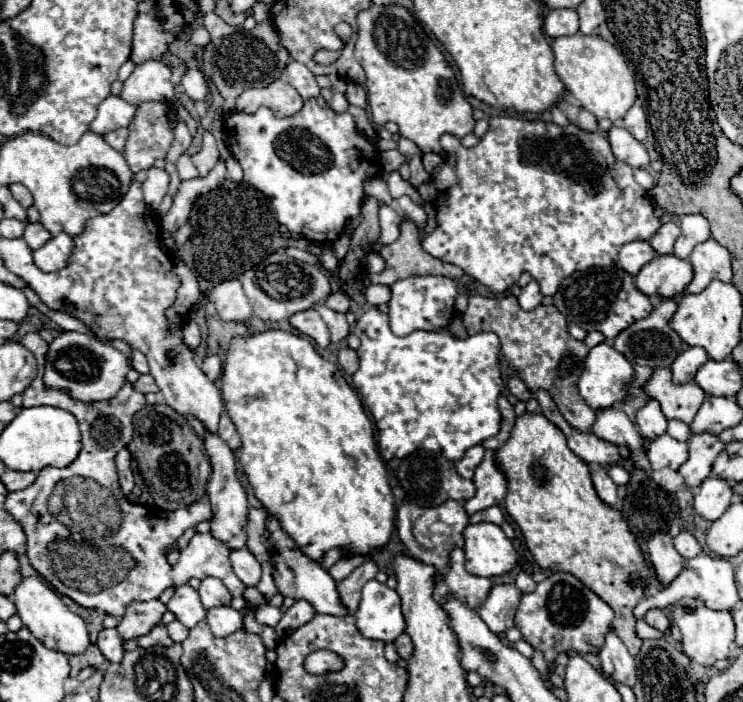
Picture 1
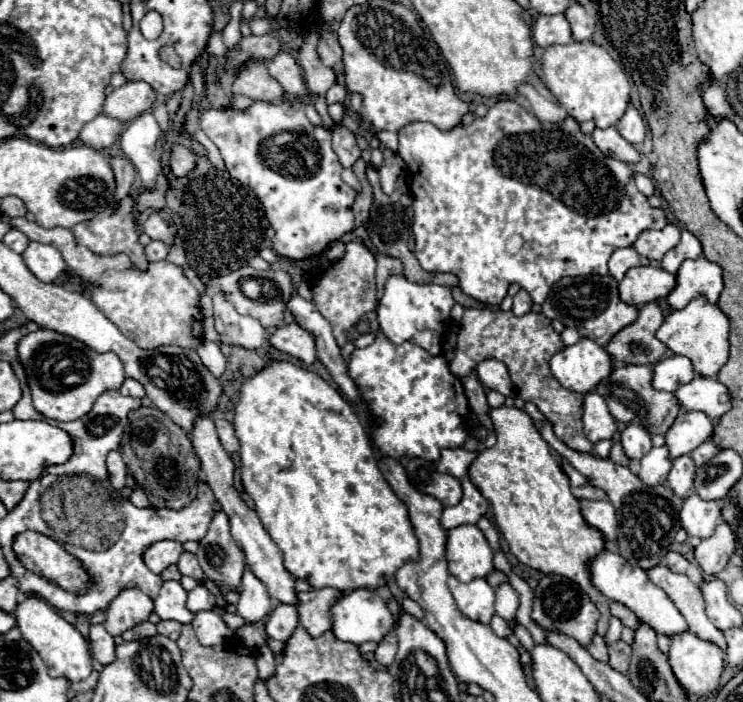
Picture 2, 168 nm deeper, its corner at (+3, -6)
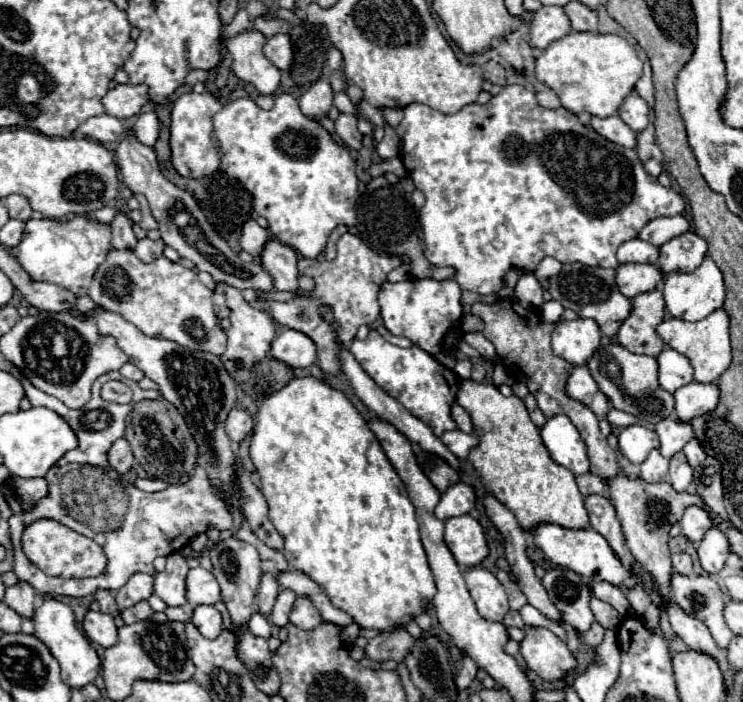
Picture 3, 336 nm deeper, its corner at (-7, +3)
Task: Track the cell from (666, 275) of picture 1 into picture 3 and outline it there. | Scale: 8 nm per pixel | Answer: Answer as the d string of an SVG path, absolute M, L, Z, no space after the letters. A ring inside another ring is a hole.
M622 264L616 270L616 284L628 298L654 290L666 274L656 264Z

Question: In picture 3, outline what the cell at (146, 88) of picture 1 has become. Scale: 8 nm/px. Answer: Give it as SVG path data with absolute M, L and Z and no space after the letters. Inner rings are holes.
M118 84L102 98L106 114L112 114L116 118L136 116L146 102L148 102L146 84Z

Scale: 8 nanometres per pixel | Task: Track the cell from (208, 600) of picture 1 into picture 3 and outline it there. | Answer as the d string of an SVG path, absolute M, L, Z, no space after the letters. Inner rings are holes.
M192 568L186 578L186 596L190 606L216 604L220 600L220 584L204 568Z

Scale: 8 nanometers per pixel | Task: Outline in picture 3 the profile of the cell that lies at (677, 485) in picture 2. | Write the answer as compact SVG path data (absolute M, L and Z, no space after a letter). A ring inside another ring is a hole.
M682 452L674 454L670 458L670 476L668 476L668 482L674 486L674 490L686 492L688 486L692 484L692 480L694 480L694 468L690 468L686 456Z

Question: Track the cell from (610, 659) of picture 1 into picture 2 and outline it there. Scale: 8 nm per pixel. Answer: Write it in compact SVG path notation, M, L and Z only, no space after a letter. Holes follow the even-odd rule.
M594 635L592 641L590 641L590 645L588 645L586 649L588 649L588 653L590 653L594 659L598 659L598 661L608 661L608 649L606 649L604 639L602 639L600 635Z

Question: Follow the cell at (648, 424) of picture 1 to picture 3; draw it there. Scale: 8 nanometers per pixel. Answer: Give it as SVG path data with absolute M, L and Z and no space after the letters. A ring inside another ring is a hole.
M626 426L622 430L622 434L618 436L620 440L620 448L624 452L624 456L632 462L632 464L640 464L642 460L646 460L646 456L658 448L658 434L644 428L644 426Z

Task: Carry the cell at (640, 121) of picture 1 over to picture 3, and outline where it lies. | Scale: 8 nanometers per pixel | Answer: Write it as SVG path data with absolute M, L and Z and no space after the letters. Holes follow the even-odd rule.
M630 92L630 96L626 96L618 114L634 132L642 132L650 124L650 108L646 100L642 100L636 92Z

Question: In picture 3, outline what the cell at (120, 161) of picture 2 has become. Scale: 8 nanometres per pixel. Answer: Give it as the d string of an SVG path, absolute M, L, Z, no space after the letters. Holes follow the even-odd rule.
M122 210L110 222L110 232L112 232L112 246L114 248L134 248L134 244L138 240L132 230L132 220L126 218L126 214Z

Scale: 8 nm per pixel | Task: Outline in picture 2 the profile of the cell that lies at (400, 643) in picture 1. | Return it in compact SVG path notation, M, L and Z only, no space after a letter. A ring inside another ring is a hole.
M388 633L376 647L374 651L374 657L376 661L382 665L382 667L388 667L394 657L396 657L396 651L398 651L398 641L396 641L396 635L394 633Z

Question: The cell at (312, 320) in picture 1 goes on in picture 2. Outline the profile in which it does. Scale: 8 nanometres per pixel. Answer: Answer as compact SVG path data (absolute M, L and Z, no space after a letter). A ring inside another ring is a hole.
M294 323L278 327L276 333L270 335L270 345L282 353L300 359L304 365L312 365L316 361L314 337Z

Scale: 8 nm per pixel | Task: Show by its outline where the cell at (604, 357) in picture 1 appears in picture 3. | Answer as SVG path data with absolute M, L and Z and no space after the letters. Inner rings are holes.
M560 320L552 332L552 352L566 362L586 366L586 360L600 348L600 328L594 320Z

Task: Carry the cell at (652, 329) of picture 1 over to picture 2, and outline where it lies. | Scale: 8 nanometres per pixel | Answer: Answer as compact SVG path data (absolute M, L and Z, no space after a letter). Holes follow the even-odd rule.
M646 303L638 309L638 319L610 339L606 351L626 365L654 365L666 351L666 345L656 341L656 329L662 323L662 309L656 303Z

